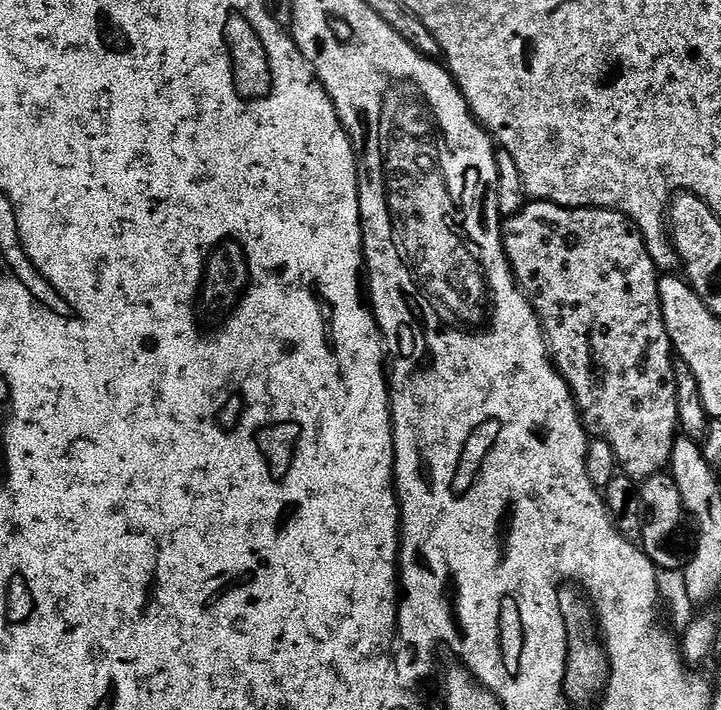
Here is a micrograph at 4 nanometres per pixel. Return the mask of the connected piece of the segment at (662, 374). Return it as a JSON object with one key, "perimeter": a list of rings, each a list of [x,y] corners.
{"perimeter":[[[532,200],[525,203],[518,214],[507,217],[502,224],[504,244],[502,250],[508,259],[508,265],[516,278],[521,292],[532,302],[532,309],[540,320],[540,326],[548,342],[548,351],[552,363],[560,377],[568,383],[568,389],[576,399],[576,410],[585,429],[593,437],[607,442],[616,455],[619,471],[631,480],[643,482],[654,475],[663,473],[671,465],[674,442],[678,438],[680,419],[678,418],[678,398],[676,397],[676,366],[674,363],[674,349],[672,339],[666,330],[666,322],[662,318],[662,306],[658,294],[658,269],[650,258],[644,236],[635,224],[622,213],[610,208],[563,208],[551,204],[549,200]]]}

